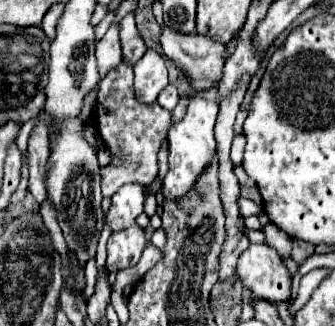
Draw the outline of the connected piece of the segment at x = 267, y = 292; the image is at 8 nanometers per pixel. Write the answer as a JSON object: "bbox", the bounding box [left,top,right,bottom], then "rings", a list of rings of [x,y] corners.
{"bbox":[236,244,292,304],"rings":[[[250,244],[238,258],[236,272],[254,296],[272,304],[292,300],[292,276],[282,258],[268,244]]]}

